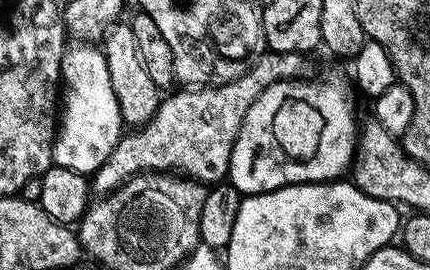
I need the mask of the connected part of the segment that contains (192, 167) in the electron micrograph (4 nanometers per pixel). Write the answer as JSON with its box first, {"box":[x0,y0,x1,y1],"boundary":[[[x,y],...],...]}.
{"box":[91,53,307,195],"boundary":[[[261,53],[248,71],[228,83],[186,87],[165,96],[153,118],[123,134],[112,154],[91,178],[91,190],[98,195],[111,193],[128,178],[144,172],[177,171],[205,185],[223,182],[230,172],[231,151],[248,108],[272,83],[303,76],[307,58],[301,53]]]}

